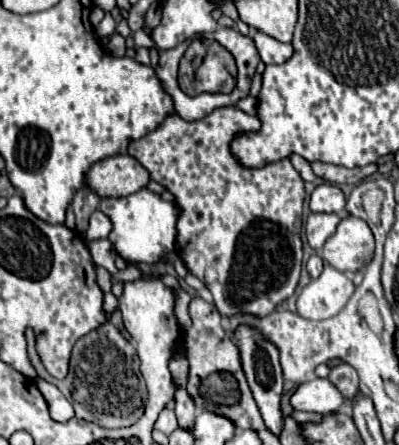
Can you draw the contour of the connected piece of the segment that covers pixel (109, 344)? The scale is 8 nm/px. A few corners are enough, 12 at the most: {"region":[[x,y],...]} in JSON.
{"region":[[109,321],[83,335],[59,387],[79,419],[129,427],[147,403],[133,345]]}

